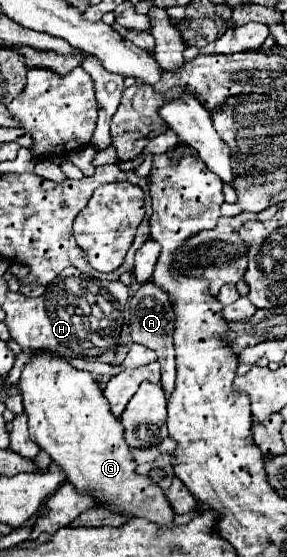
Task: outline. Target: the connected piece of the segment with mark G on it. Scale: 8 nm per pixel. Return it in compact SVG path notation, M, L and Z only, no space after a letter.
M37 350L21 372L19 390L29 416L31 440L67 472L67 482L73 482L79 492L97 494L103 506L123 516L139 516L163 528L173 526L173 510L163 490L149 476L135 474L137 464L123 440L121 422L109 412L93 374L77 370L59 354Z

